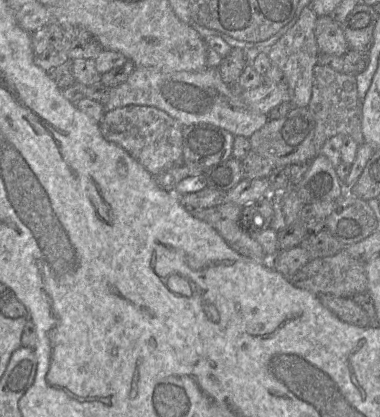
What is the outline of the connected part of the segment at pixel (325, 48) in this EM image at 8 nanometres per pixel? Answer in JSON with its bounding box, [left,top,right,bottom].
[315,16,349,56]

